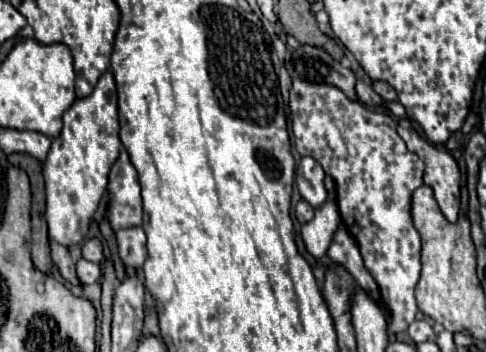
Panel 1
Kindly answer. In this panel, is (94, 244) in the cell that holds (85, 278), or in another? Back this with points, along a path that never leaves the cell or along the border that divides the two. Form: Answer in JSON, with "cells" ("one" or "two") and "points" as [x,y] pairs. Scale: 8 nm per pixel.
{"cells":"two","points":[[80,256],[82,258],[87,259],[87,261],[92,261],[93,263],[100,264]]}

